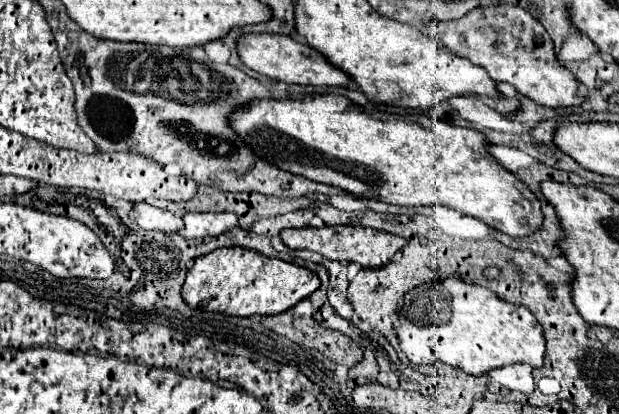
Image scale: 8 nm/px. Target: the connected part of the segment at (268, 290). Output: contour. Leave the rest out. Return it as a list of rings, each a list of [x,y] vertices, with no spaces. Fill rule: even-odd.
[[[224,247],[202,255],[188,269],[182,297],[190,309],[202,309],[234,317],[284,313],[320,287],[320,279],[302,267],[258,255],[242,247]]]

